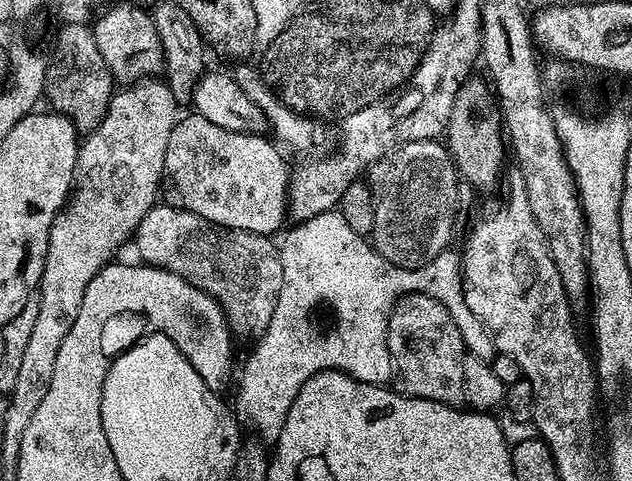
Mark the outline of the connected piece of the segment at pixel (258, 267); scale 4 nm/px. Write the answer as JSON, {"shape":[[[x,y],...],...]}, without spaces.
{"shape":[[[157,203],[136,227],[133,246],[146,264],[173,271],[184,277],[190,285],[208,293],[223,309],[232,334],[254,343],[269,327],[269,319],[273,319],[273,307],[277,307],[277,295],[283,282],[279,245],[271,241],[274,240],[262,233],[226,229],[214,225],[209,219],[201,219],[201,215],[193,215],[188,209],[178,209],[170,203]]]}

